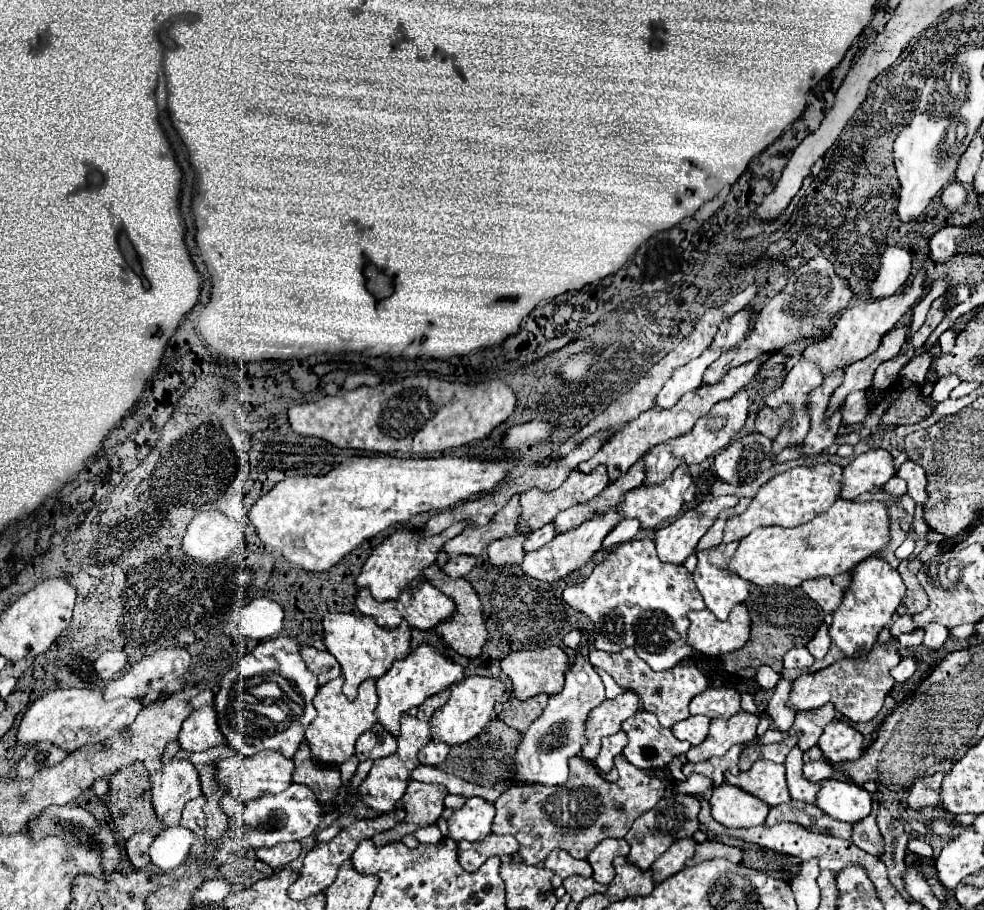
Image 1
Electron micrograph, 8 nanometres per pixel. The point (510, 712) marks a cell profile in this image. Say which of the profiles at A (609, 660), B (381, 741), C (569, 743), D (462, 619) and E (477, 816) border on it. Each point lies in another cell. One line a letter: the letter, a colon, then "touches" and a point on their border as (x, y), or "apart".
A: apart
B: apart
C: touches (538, 717)
D: apart
E: apart

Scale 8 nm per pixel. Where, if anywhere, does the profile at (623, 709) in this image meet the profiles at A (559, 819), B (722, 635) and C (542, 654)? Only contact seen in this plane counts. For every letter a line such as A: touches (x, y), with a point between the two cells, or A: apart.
A: touches (586, 759)
B: apart
C: apart

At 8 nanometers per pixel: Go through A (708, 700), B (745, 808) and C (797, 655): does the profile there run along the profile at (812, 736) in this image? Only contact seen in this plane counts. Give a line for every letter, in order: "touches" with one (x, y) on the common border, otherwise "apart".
A: apart
B: apart
C: apart

